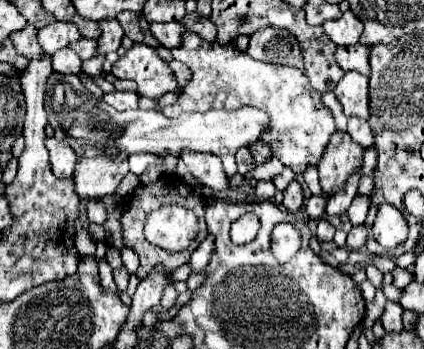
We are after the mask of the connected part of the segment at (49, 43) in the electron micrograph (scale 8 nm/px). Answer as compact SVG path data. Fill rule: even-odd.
M55 21L47 27L41 27L37 33L37 41L39 41L41 49L51 55L63 47L69 47L71 43L75 43L79 39L81 39L79 29L67 21Z

